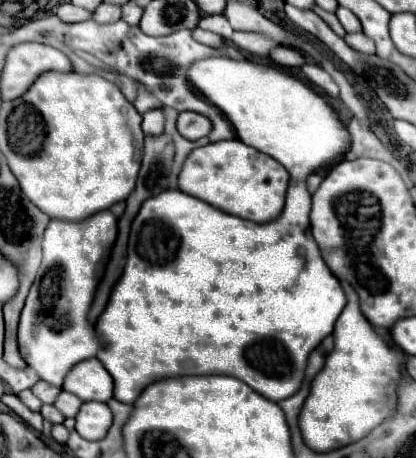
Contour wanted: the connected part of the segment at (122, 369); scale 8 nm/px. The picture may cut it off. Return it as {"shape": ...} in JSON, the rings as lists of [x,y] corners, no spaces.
{"shape":[[[216,56],[216,58],[196,60],[192,66],[188,66],[186,78],[212,106],[220,108],[220,112],[228,118],[228,122],[236,130],[236,136],[244,144],[272,156],[276,162],[280,162],[288,170],[290,182],[288,182],[288,192],[286,192],[286,206],[274,222],[254,224],[250,220],[242,220],[238,216],[226,214],[226,212],[222,212],[194,196],[188,196],[180,190],[164,190],[156,198],[148,198],[148,202],[144,202],[144,206],[140,208],[138,216],[132,222],[124,272],[118,278],[118,282],[114,284],[108,304],[96,322],[96,336],[100,338],[100,354],[96,354],[96,358],[102,360],[102,366],[114,378],[114,398],[124,404],[132,404],[150,382],[156,382],[162,378],[172,378],[172,376],[202,376],[202,374],[228,374],[228,376],[240,378],[242,382],[246,382],[252,390],[256,390],[264,398],[268,398],[272,402],[280,402],[280,400],[292,396],[300,388],[308,354],[332,332],[334,322],[346,304],[346,296],[340,288],[338,278],[328,270],[328,266],[322,260],[322,254],[310,234],[310,218],[308,218],[310,192],[306,188],[306,178],[310,174],[318,172],[320,168],[330,168],[332,164],[338,164],[340,160],[344,160],[346,152],[350,150],[350,132],[348,132],[348,126],[340,120],[338,112],[326,102],[324,96],[320,96],[308,82],[304,82],[288,72],[282,72],[282,68],[276,64],[262,64],[262,62],[252,62],[252,60],[232,60],[232,58]]]}

